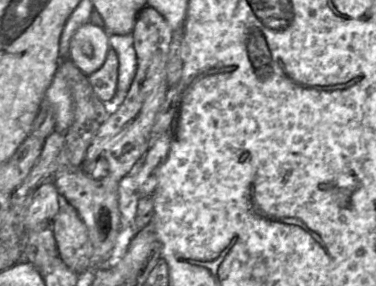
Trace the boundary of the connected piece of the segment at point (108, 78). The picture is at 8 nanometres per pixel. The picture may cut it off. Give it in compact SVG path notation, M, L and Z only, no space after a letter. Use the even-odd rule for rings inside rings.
M111 46L104 64L88 75L88 80L97 97L102 102L113 106L118 82L118 56Z

